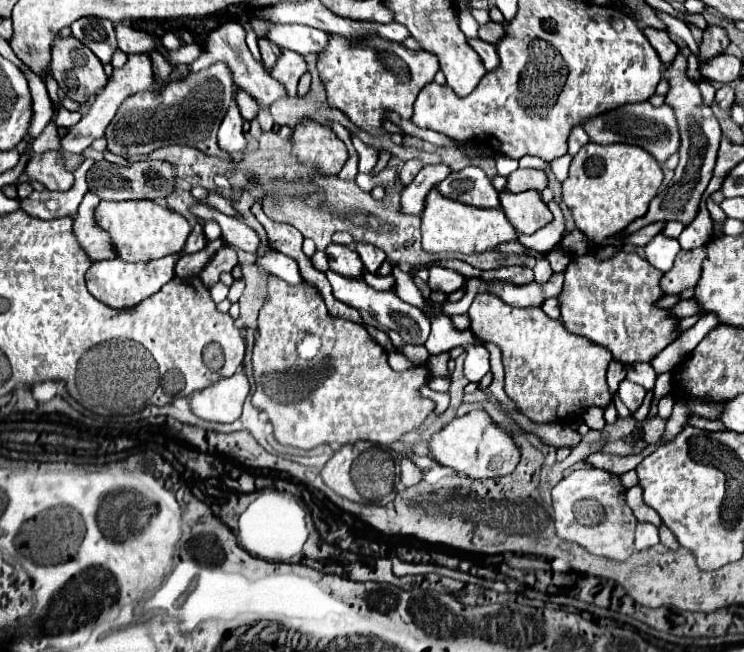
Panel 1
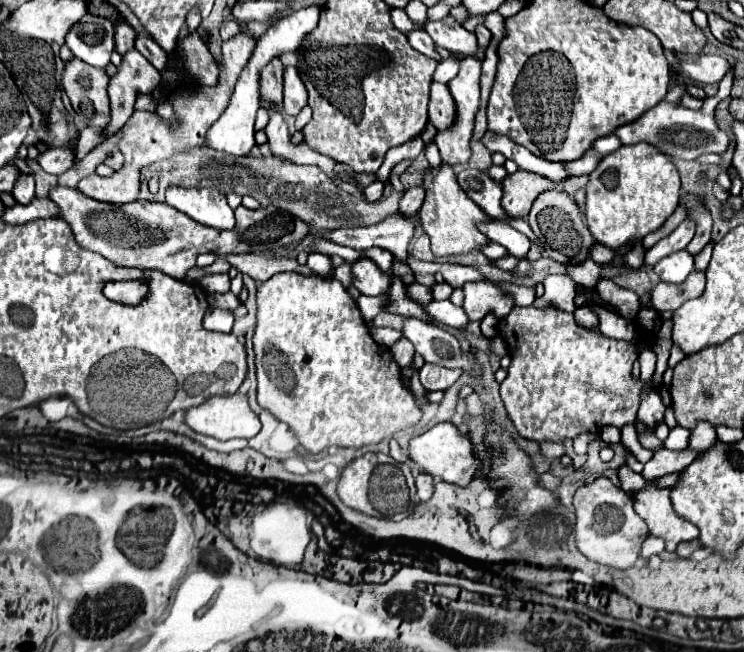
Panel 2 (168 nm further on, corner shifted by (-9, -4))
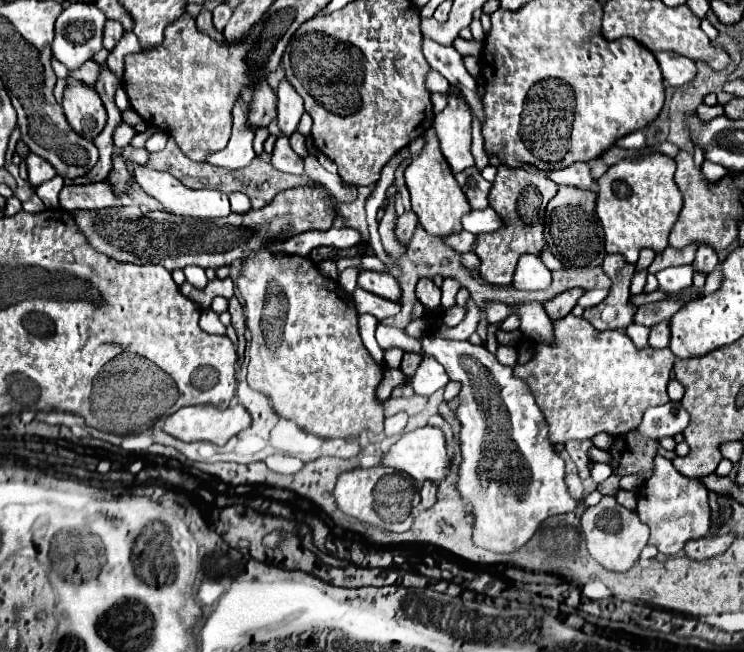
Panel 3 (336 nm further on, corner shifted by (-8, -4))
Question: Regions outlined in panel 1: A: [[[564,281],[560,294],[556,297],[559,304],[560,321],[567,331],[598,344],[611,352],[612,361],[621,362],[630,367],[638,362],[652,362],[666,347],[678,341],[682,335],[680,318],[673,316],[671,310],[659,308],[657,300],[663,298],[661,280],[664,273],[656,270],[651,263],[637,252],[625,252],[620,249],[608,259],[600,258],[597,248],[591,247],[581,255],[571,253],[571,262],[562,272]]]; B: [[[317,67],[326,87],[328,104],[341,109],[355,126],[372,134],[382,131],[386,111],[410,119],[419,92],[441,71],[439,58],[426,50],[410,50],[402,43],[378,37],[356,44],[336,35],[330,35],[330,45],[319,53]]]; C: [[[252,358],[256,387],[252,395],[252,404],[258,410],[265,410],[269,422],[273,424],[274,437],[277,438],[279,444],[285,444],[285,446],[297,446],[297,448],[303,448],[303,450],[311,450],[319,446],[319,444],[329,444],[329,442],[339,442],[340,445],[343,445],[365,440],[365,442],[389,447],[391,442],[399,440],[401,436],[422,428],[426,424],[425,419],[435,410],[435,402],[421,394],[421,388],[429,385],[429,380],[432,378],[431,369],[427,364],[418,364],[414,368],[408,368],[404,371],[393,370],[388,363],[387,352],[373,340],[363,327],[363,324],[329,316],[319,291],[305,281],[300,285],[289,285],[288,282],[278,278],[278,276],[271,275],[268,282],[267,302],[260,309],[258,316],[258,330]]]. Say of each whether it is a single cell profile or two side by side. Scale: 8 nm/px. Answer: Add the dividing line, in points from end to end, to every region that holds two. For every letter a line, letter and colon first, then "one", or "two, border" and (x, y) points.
A: one
B: one
C: one

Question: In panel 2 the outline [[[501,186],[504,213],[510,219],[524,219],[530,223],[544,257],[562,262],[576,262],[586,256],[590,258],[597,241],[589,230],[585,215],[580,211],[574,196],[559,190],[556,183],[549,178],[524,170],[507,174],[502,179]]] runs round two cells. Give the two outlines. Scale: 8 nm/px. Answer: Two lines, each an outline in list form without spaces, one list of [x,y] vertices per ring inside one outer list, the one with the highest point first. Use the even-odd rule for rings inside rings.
[[[517,170],[507,174],[501,182],[503,196],[501,205],[511,219],[527,220],[528,214],[540,194],[553,190],[556,183],[536,173]]]
[[[556,186],[553,190],[543,192],[535,200],[527,221],[534,231],[537,243],[542,249],[542,254],[550,259],[576,262],[576,260],[586,258],[586,256],[590,258],[591,251],[597,243],[589,230],[585,215],[576,203],[575,197],[566,194],[564,190],[559,190]]]

